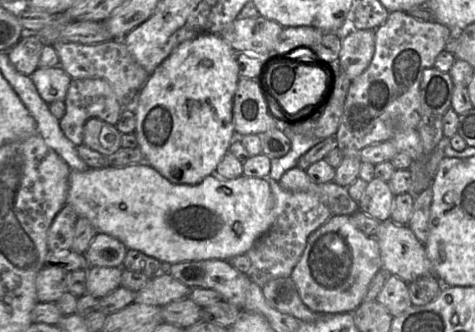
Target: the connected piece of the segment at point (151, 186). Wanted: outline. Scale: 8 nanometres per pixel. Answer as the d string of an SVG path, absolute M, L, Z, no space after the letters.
M146 162L124 167L108 165L102 168L90 168L86 171L71 170L66 203L73 207L78 217L87 218L97 229L98 233L108 234L121 241L127 249L140 251L147 256L158 259L161 263L166 262L171 265L185 261L215 259L227 261L234 256L246 254L255 242L270 229L274 220L274 197L268 178L255 178L241 175L238 178L227 180L212 174L196 185L176 184L169 181Z

